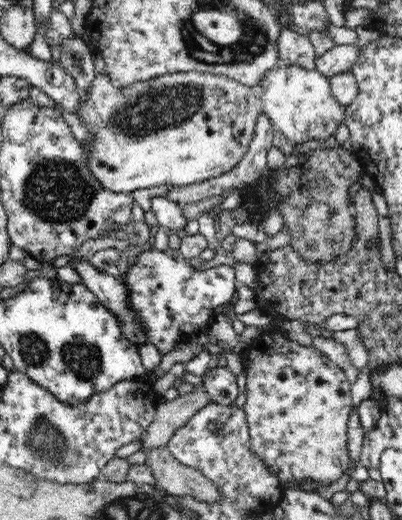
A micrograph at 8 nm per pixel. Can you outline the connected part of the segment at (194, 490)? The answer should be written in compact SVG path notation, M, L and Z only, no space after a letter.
M165 447L146 450L145 464L151 468L156 487L169 497L192 496L199 502L221 502L217 487L201 472L184 466Z

